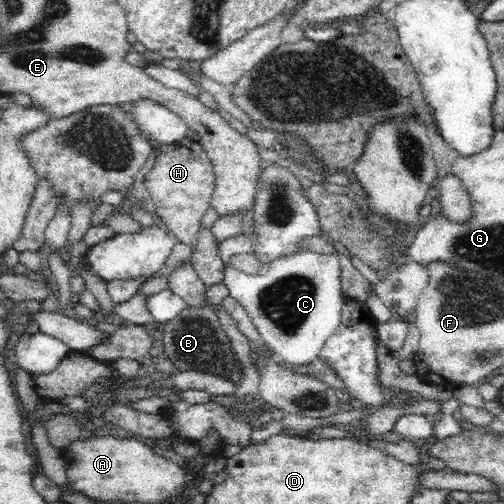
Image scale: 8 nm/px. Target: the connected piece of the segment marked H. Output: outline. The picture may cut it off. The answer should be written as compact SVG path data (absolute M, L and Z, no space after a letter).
M186 138L182 142L161 145L157 150L152 170L146 173L144 186L153 200L153 210L168 226L170 233L192 250L199 241L199 226L215 191L215 174L211 160L203 147L196 141Z

